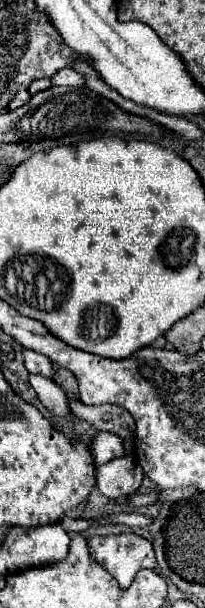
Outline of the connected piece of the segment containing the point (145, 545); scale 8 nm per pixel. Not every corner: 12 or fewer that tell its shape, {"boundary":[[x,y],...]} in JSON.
{"boundary":[[135,533],[87,539],[93,561],[121,589],[157,569],[151,541]]}

